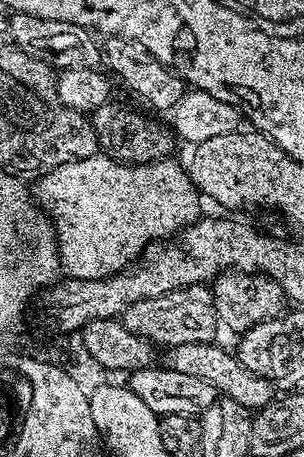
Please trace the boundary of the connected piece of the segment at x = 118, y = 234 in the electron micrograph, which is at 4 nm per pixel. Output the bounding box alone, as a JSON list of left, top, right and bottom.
[43,156,203,281]

